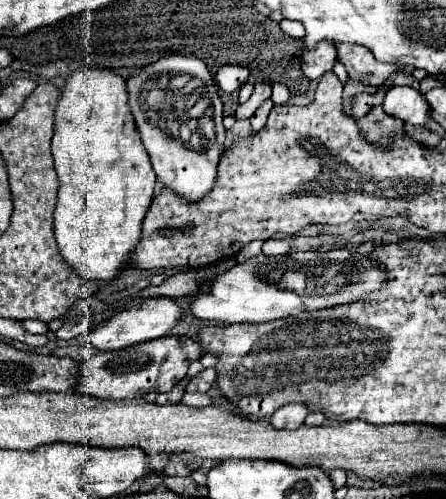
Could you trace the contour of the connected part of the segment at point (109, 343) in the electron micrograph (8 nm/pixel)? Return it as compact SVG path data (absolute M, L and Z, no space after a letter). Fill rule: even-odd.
M166 297L146 299L140 307L138 305L126 307L118 315L96 325L90 331L88 339L90 339L92 347L96 347L100 351L116 351L116 349L130 347L134 343L144 343L144 341L168 335L168 331L178 323L178 319L180 319L180 307L178 307L178 303L174 303L174 299L166 299Z

